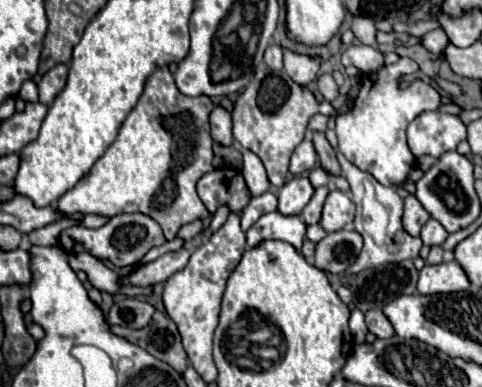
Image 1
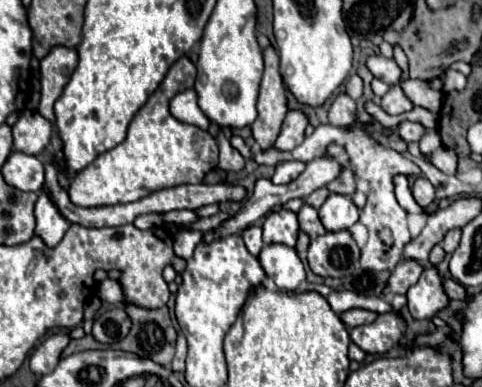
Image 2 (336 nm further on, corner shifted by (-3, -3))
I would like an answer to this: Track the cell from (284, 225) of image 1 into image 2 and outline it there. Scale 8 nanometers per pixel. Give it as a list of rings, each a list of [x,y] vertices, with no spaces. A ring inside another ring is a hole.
[[[266,245],[258,259],[266,275],[274,279],[280,291],[296,291],[298,285],[306,279],[304,265],[290,247]]]

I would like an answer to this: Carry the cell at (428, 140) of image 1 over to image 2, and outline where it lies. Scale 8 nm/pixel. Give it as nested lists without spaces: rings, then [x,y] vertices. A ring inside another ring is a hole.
[[[402,121],[398,125],[398,133],[400,137],[406,141],[406,143],[414,143],[414,141],[420,141],[420,137],[424,135],[424,127],[420,123],[414,123],[414,121]]]

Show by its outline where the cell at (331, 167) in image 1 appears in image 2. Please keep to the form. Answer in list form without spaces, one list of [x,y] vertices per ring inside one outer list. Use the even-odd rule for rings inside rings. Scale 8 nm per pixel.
[[[344,167],[344,171],[340,173],[338,179],[334,179],[332,183],[328,183],[326,187],[330,189],[330,193],[338,193],[338,195],[352,195],[356,191],[354,187],[356,179],[354,179],[354,173],[350,167]]]

